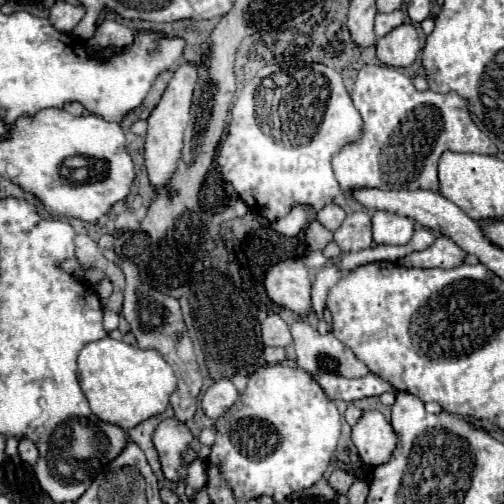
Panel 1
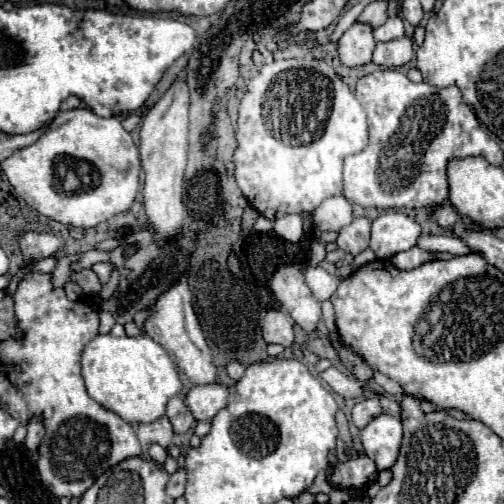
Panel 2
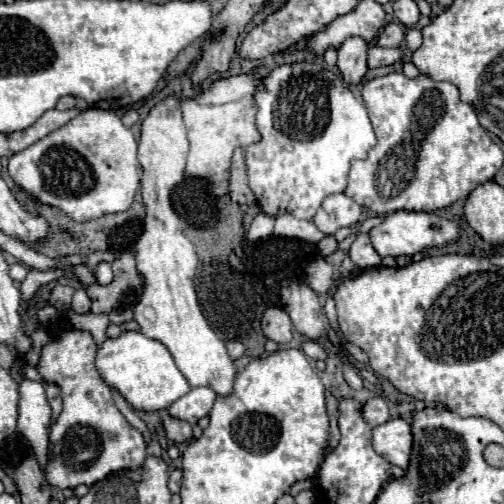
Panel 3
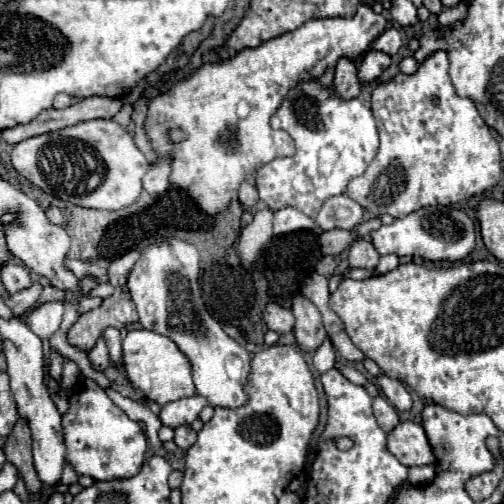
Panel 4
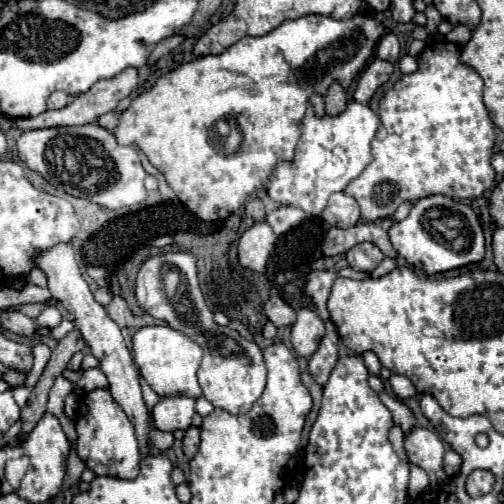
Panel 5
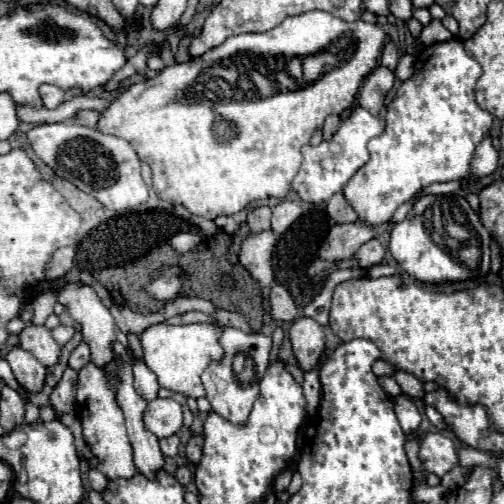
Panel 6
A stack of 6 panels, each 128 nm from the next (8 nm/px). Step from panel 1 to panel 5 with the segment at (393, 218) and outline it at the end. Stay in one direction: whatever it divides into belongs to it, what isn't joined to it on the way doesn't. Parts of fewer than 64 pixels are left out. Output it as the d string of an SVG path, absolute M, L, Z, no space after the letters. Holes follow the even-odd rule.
M440 194L418 200L404 220L392 224L388 236L394 250L406 262L422 266L426 274L446 272L470 262L480 262L484 258L484 232L474 210Z

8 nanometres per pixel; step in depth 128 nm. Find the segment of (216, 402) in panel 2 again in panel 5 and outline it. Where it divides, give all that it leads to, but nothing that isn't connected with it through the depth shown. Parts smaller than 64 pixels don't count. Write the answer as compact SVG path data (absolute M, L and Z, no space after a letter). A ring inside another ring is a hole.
M170 396L162 398L154 410L154 426L158 430L174 432L174 430L186 430L192 424L192 416L196 412L196 400L188 396Z

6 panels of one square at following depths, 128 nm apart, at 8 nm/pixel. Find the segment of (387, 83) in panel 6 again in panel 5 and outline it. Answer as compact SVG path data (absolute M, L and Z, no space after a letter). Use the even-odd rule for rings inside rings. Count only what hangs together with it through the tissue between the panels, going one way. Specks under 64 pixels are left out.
M374 58L368 62L368 66L362 70L358 82L356 82L356 90L354 90L354 100L360 104L368 104L372 94L388 80L388 76L392 74L394 66L388 64L386 60Z

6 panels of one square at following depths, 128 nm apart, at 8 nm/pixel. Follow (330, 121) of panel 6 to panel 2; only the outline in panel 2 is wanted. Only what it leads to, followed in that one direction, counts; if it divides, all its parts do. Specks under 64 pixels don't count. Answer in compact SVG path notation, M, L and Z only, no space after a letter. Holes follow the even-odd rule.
M356 22L342 34L338 42L338 54L342 64L360 66L372 60L374 46L376 46L376 40L374 40L370 24Z

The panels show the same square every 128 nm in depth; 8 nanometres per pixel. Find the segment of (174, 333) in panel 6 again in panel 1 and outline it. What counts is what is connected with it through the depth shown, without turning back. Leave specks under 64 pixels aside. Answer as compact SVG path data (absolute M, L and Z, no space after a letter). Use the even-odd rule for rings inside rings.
M102 338L82 348L78 356L80 386L90 408L100 420L116 424L124 430L164 412L170 394L176 390L174 370L154 350L142 350L120 340Z

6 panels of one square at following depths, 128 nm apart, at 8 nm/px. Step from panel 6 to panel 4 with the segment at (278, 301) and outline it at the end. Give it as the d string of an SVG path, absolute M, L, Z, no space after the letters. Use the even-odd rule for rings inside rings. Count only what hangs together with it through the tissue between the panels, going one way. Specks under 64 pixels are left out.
M270 302L264 310L264 322L266 326L272 330L272 332L278 332L278 334L286 334L294 328L294 316L290 310Z

